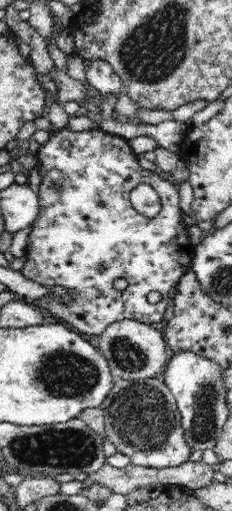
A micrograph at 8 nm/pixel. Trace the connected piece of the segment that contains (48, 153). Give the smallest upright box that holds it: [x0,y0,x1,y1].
[21,129,194,337]

